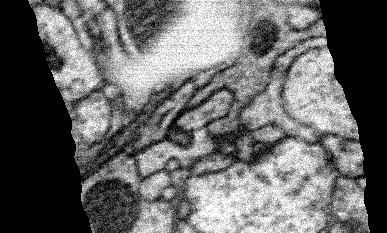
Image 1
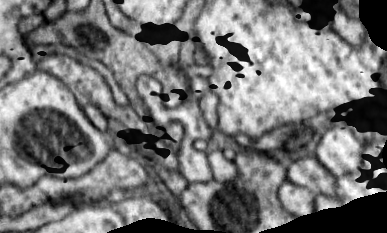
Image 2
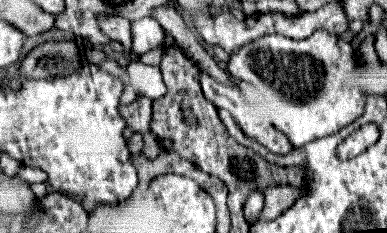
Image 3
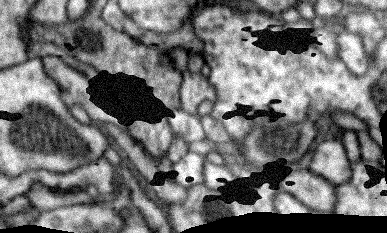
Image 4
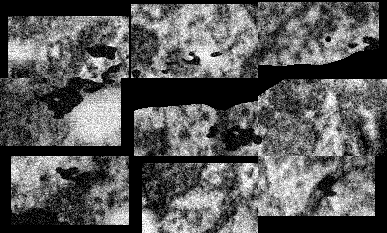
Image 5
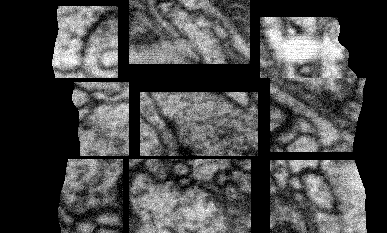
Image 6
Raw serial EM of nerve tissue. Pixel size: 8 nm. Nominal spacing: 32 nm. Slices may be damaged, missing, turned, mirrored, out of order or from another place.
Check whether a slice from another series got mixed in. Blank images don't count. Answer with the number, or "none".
5

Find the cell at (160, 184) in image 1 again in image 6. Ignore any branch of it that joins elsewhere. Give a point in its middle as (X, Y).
(318, 193)

